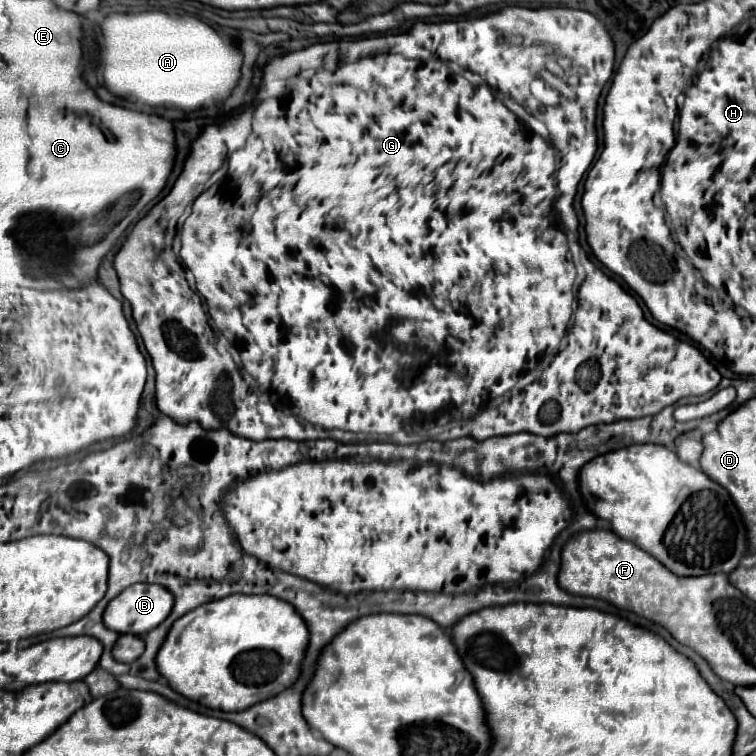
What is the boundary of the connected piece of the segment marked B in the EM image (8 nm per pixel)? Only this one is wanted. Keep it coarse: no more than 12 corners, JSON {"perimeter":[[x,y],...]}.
{"perimeter":[[136,583],[114,597],[104,625],[144,635],[172,611],[160,585]]}

